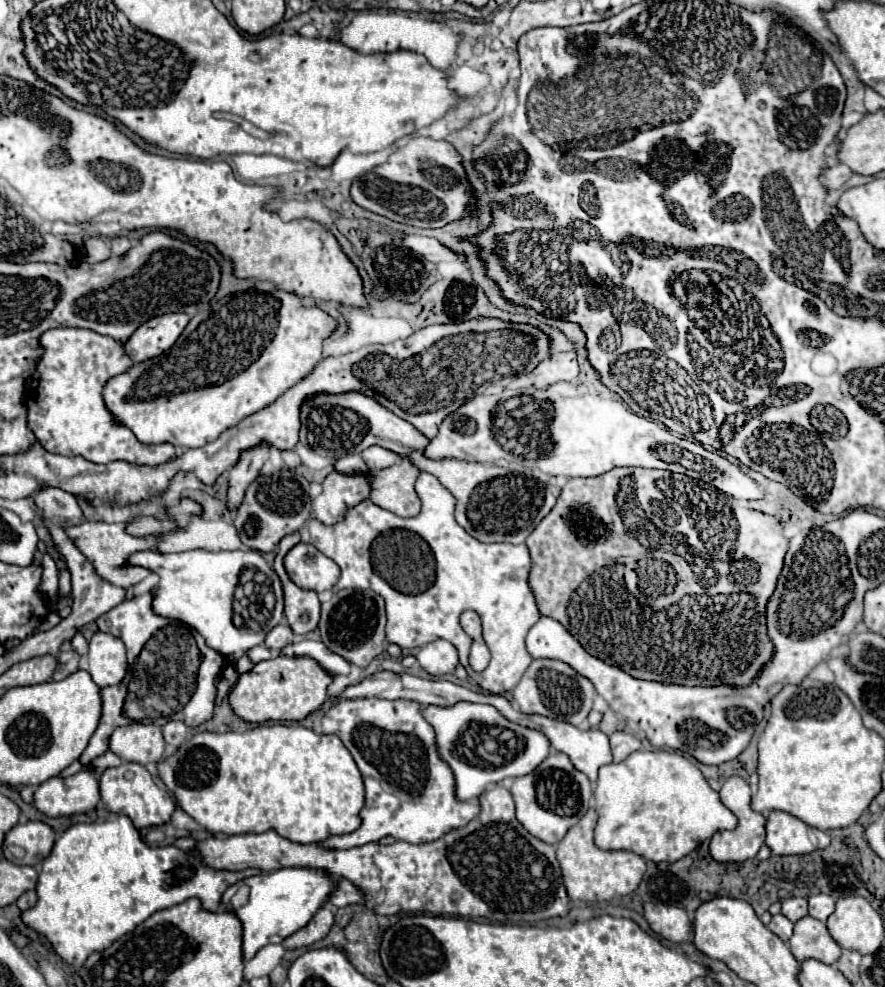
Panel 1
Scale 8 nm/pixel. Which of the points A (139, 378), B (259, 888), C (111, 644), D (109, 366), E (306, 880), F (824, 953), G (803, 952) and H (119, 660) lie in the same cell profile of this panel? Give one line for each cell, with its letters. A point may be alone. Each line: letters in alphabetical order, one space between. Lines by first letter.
A
B E
C H
D
F G

